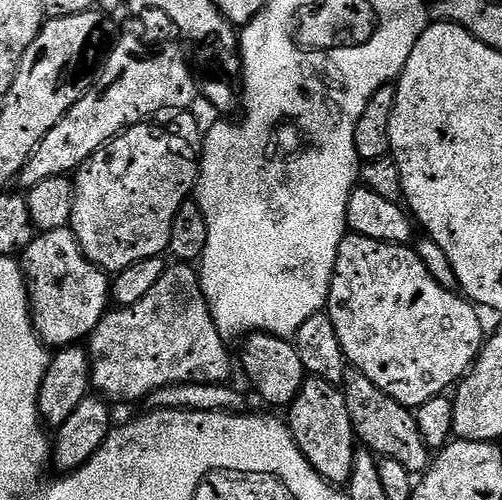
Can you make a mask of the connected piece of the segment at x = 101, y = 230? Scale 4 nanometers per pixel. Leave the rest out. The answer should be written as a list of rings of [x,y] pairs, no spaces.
[[[180,110],[127,128],[85,160],[75,173],[70,227],[86,258],[105,272],[115,274],[146,258],[168,252],[174,214],[178,214],[181,206],[193,195],[196,179],[200,176],[202,127],[192,114],[191,111]]]

